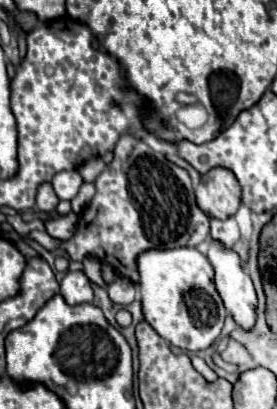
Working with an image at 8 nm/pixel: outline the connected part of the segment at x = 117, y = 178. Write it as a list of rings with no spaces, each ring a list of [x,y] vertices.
[[[124,134],[118,140],[114,148],[114,160],[94,180],[94,186],[96,196],[78,218],[78,228],[72,240],[52,240],[48,232],[38,230],[32,230],[26,234],[26,238],[38,242],[46,250],[64,248],[68,256],[78,262],[82,262],[86,256],[96,256],[100,262],[110,264],[118,276],[138,284],[138,254],[152,248],[194,248],[210,234],[210,218],[198,208],[194,200],[188,172],[132,134]]]

